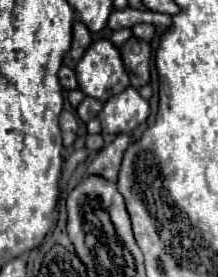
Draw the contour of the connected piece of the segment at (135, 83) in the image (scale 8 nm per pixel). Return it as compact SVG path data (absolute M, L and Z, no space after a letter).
M129 38L121 48L121 58L127 68L127 74L131 78L133 88L141 88L149 82L149 60L151 60L151 48L143 40Z

